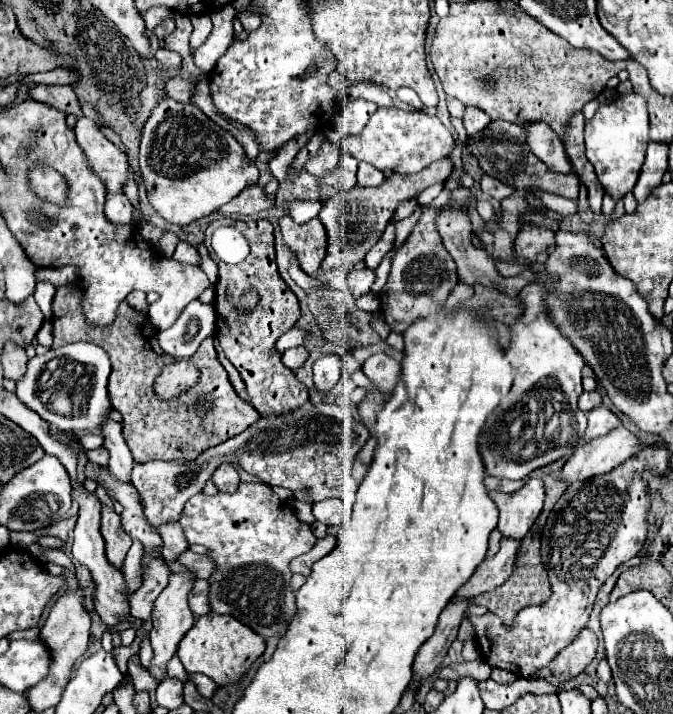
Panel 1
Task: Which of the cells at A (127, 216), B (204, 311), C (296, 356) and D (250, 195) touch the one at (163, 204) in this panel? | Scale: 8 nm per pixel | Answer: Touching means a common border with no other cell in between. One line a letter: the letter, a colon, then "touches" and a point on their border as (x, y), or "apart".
A: apart
B: apart
C: apart
D: touches (236, 196)

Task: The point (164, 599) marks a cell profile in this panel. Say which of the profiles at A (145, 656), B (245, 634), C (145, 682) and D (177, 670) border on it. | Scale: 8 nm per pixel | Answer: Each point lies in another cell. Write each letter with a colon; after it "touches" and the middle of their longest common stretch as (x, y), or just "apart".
A: touches (152, 650)
B: touches (184, 634)
C: touches (152, 676)
D: touches (168, 662)

